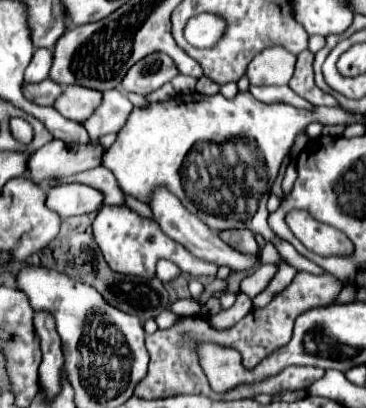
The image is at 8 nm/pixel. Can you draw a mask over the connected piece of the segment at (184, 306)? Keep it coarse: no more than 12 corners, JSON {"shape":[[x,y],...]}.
{"shape":[[177,299],[171,311],[177,315],[199,315],[201,305],[193,299]]}

